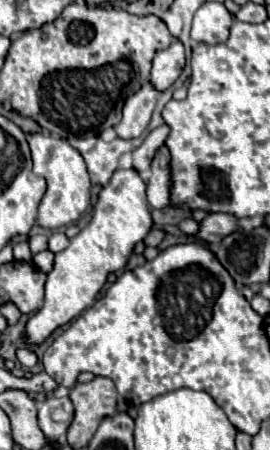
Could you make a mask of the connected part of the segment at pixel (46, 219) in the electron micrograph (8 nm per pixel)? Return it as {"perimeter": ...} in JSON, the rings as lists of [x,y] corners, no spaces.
{"perimeter":[[[32,134],[28,144],[32,150],[34,172],[44,176],[48,182],[48,190],[38,208],[38,224],[46,230],[56,230],[56,228],[64,228],[76,222],[90,204],[90,178],[86,172],[84,158],[80,156],[78,150],[74,150],[62,138],[48,138],[42,134]]]}

